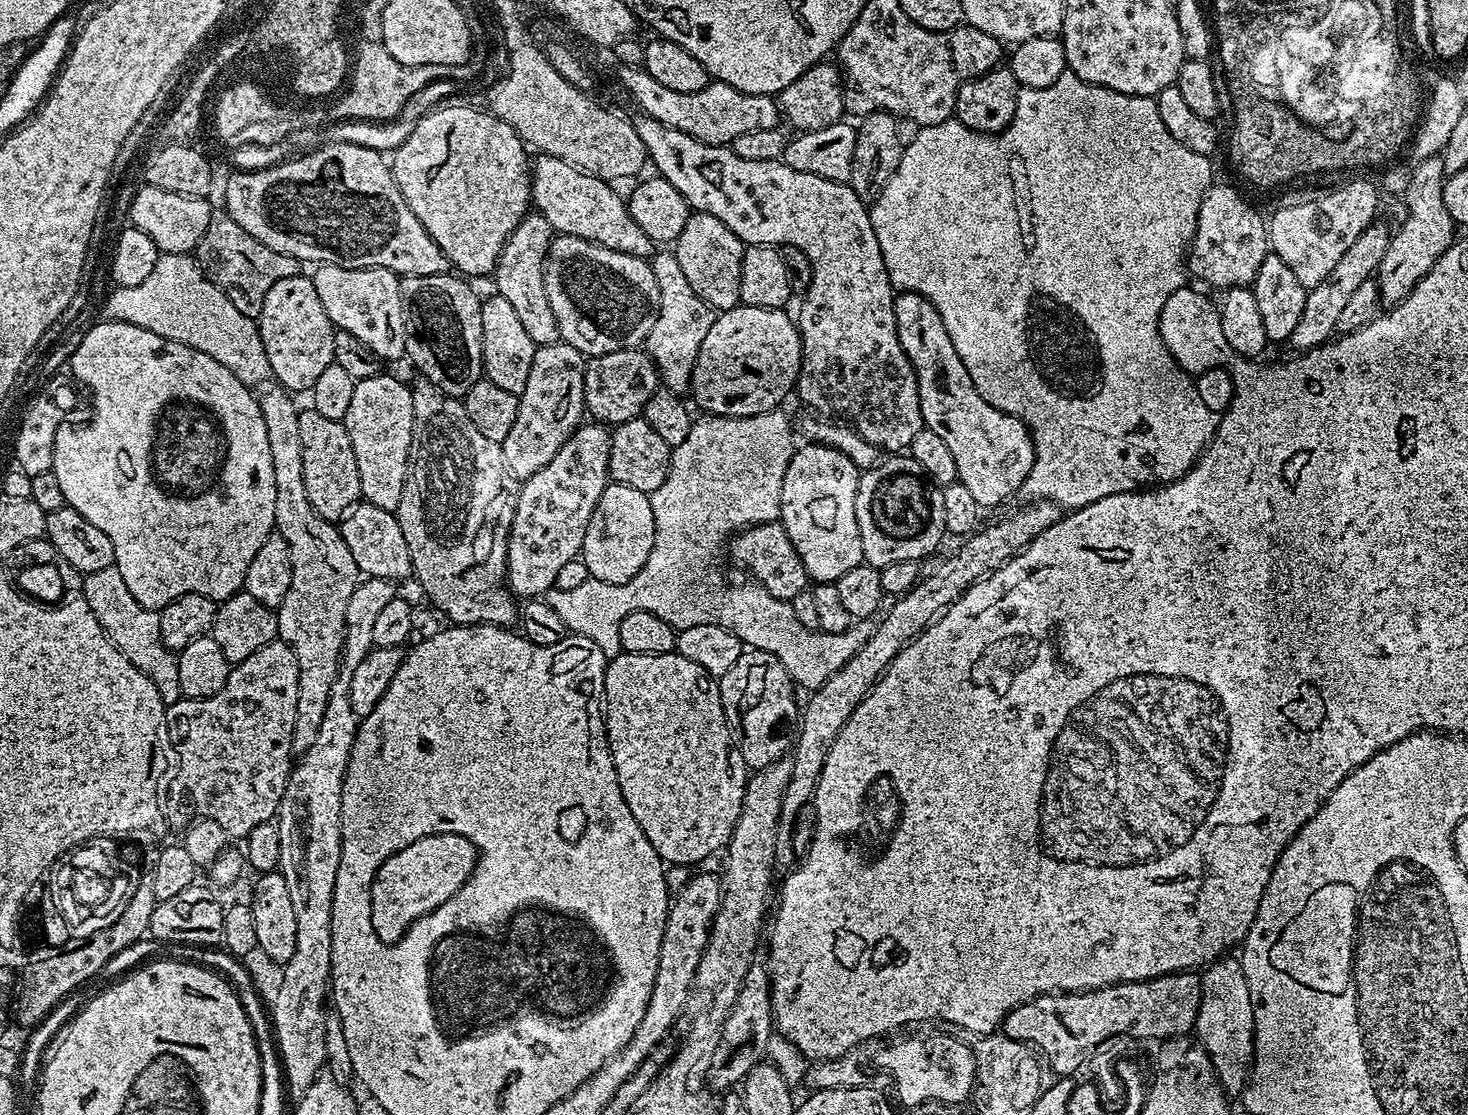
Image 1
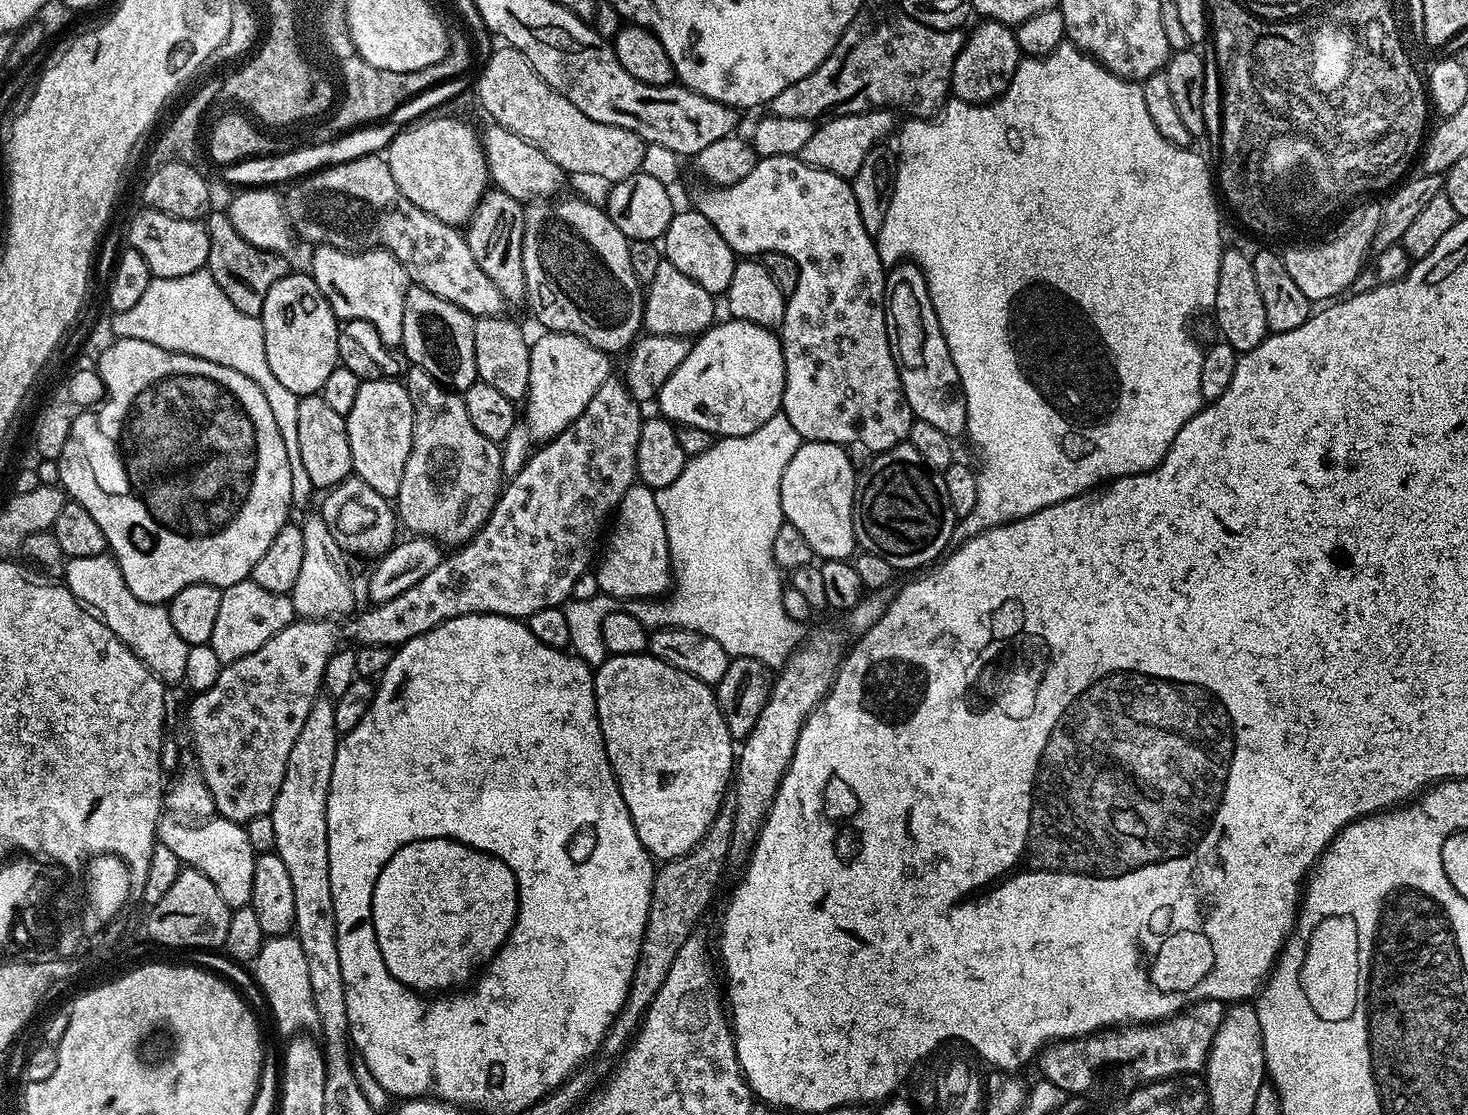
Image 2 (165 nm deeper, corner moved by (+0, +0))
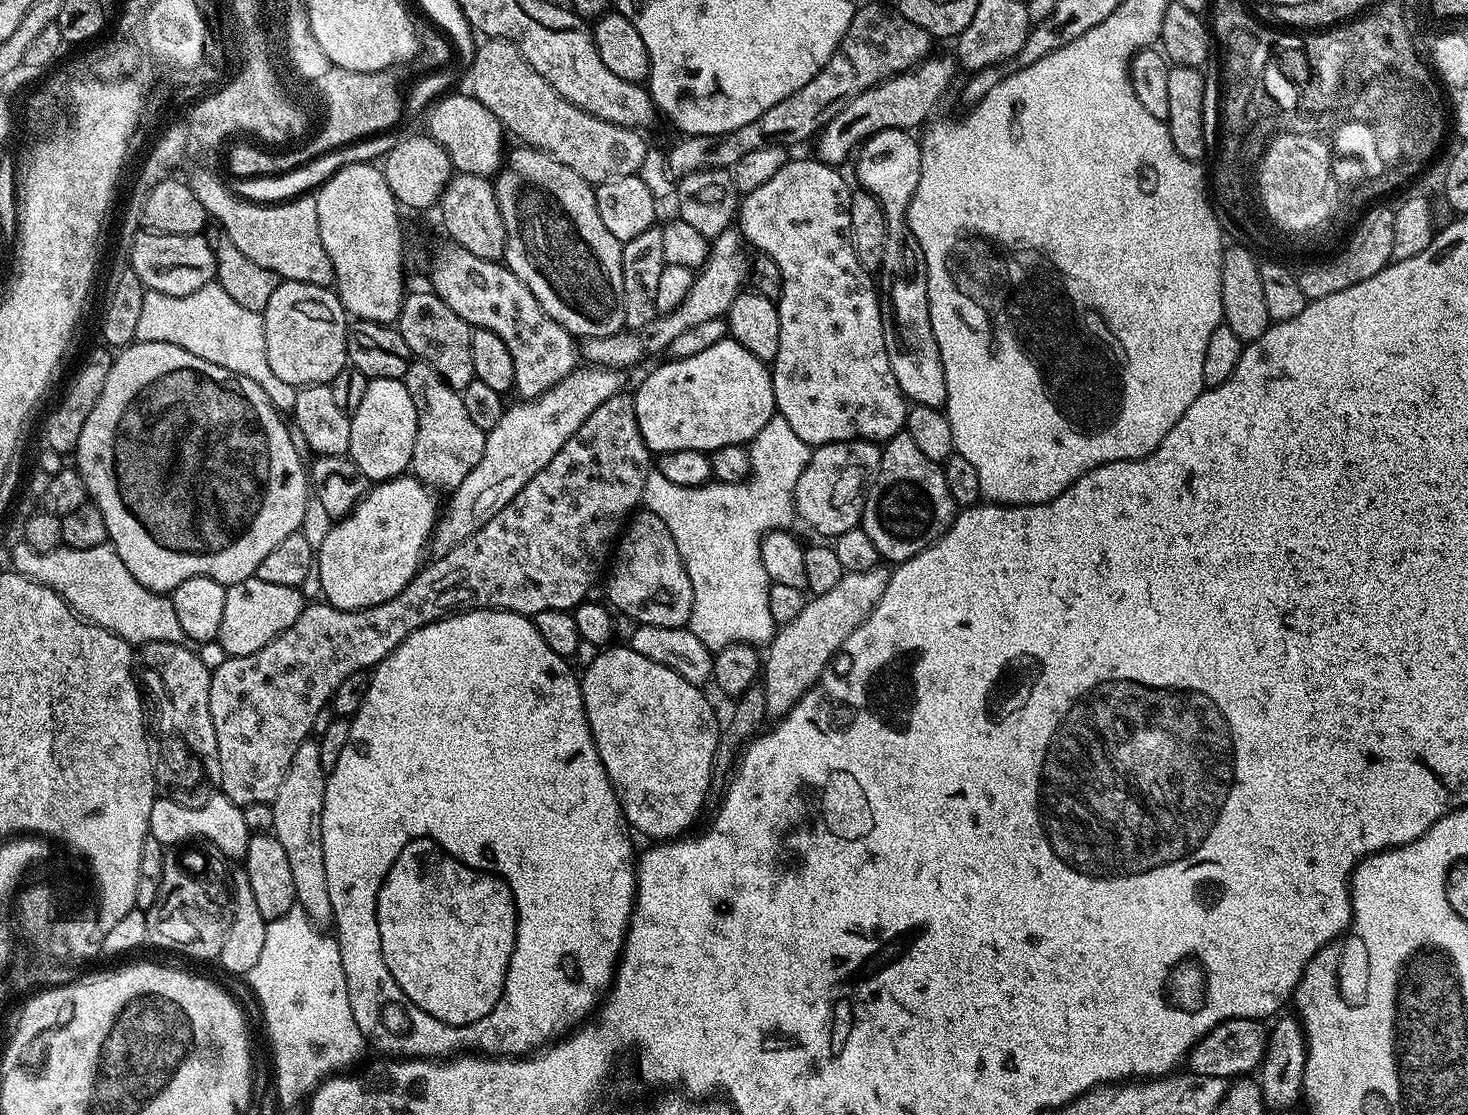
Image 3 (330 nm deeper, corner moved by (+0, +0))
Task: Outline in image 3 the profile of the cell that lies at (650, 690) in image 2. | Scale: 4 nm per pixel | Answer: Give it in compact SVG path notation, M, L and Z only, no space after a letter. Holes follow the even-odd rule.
M608 646L600 652L588 664L584 676L582 672L582 691L584 694L584 709L588 715L588 725L592 731L592 737L596 743L596 749L600 755L602 766L612 783L612 789L616 792L616 797L620 803L620 811L623 812L625 821L633 829L636 828L644 836L649 836L652 842L667 842L673 838L679 838L689 831L688 828L696 820L696 815L700 812L700 807L706 804L709 799L709 788L712 780L713 760L716 754L716 745L718 741L718 726L716 720L712 717L712 708L708 705L708 700L703 696L701 689L697 685L691 684L686 678L682 678L674 670L666 666L658 666L658 662L650 662L650 658L642 658L630 646L616 648L617 646Z

